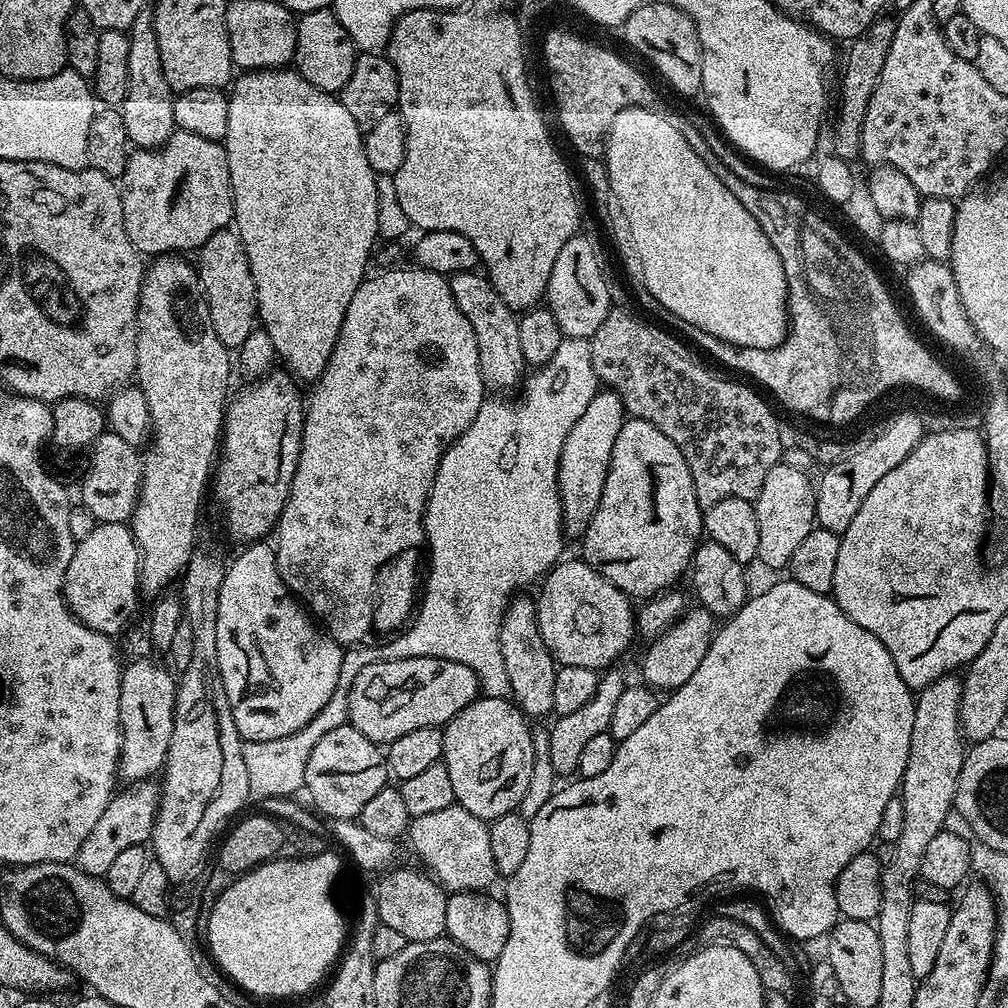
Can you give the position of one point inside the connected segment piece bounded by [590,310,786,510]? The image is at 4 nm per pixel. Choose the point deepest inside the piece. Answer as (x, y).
(730, 438)

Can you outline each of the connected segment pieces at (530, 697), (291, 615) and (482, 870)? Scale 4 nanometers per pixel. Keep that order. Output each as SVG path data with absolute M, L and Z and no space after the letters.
M516 594L508 601L508 608L500 623L500 645L502 662L506 662L506 678L510 678L511 699L525 717L549 715L554 706L554 678L557 663L552 658L552 651L542 638L538 626L535 599L528 594Z
M252 542L241 548L244 549L233 560L231 557L230 563L225 567L222 586L218 594L218 670L222 678L222 686L226 690L226 698L230 702L230 710L234 714L234 726L238 726L240 739L245 742L249 740L270 742L276 738L286 738L287 735L302 730L318 714L318 710L322 710L322 706L326 706L326 702L330 702L330 694L334 694L334 690L338 686L345 649L337 640L332 639L331 636L317 627L313 617L301 607L296 597L288 591L288 588L282 582L282 574L278 574L276 549L271 543Z
M457 803L446 806L446 810L415 817L406 836L412 839L413 850L428 859L431 875L449 893L483 892L498 880L494 853L490 851L488 824Z

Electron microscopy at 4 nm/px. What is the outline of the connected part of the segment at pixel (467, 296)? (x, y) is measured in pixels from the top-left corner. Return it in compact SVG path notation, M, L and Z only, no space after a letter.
M479 271L457 272L448 280L458 302L458 310L466 314L466 322L474 329L474 342L478 342L478 362L482 370L482 382L485 389L492 394L508 394L511 388L519 389L525 379L526 361L522 358L522 345L518 339L520 321L517 313L494 290L487 275Z

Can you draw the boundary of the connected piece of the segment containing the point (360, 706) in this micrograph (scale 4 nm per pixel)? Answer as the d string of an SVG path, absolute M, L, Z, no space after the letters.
M433 656L379 660L366 666L366 670L362 670L362 674L358 674L358 678L354 678L350 686L348 723L358 730L358 734L366 734L370 742L387 746L402 738L402 734L410 734L410 730L422 730L422 726L438 728L449 724L481 692L480 679L476 677L474 670L470 670L470 666L462 666L462 662L450 662Z

